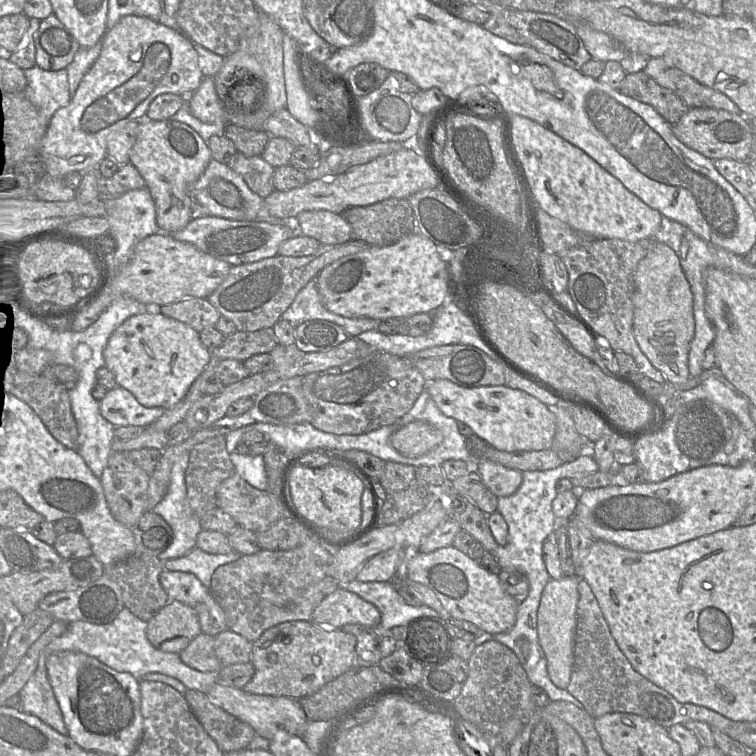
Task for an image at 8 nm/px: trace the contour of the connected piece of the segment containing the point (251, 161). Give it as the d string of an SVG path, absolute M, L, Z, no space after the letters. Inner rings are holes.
M237 151L227 165L260 197L266 198L275 191L272 184L275 168L261 156L247 157Z

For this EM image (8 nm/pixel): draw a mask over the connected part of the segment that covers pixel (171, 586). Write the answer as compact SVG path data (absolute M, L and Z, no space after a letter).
M163 570L160 583L170 600L177 600L193 608L213 597L210 589L190 572Z

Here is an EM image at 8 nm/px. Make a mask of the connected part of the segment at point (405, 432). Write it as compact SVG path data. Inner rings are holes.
M418 420L395 431L389 441L401 455L418 458L439 446L443 441L443 434L432 424Z

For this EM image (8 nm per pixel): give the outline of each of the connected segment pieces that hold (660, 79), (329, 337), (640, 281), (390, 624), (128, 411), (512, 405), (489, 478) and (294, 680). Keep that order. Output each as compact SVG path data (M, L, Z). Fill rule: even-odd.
M651 57L643 71L657 84L674 92L689 108L713 108L732 114L741 113L739 107L726 95L700 84L669 60Z
M323 319L305 321L295 329L295 344L305 353L326 352L349 337L343 327Z
M655 241L638 263L633 275L633 333L640 350L672 384L686 384L690 378L688 353L695 333L693 295L676 253Z
M356 579L347 584L346 589L378 608L381 614L380 624L370 628L377 628L379 634L386 634L395 626L405 626L418 617L429 617L446 628L444 620L432 608L407 604L391 581L362 582Z
M121 386L109 390L106 396L100 401L101 415L115 427L139 426L146 428L159 419L165 411L166 409L162 407L145 407L141 405L131 392Z
M438 379L426 382L426 388L439 410L467 424L490 447L505 452L541 451L552 448L556 417L549 407L524 391L503 386L465 388Z
M488 459L477 460L473 468L479 473L485 486L497 497L513 495L523 481L522 472Z
M287 621L271 627L253 642L251 663L255 668L252 679L243 690L252 694L287 696L301 699L321 689L325 684L355 666L356 637L339 628L329 628L309 621Z

